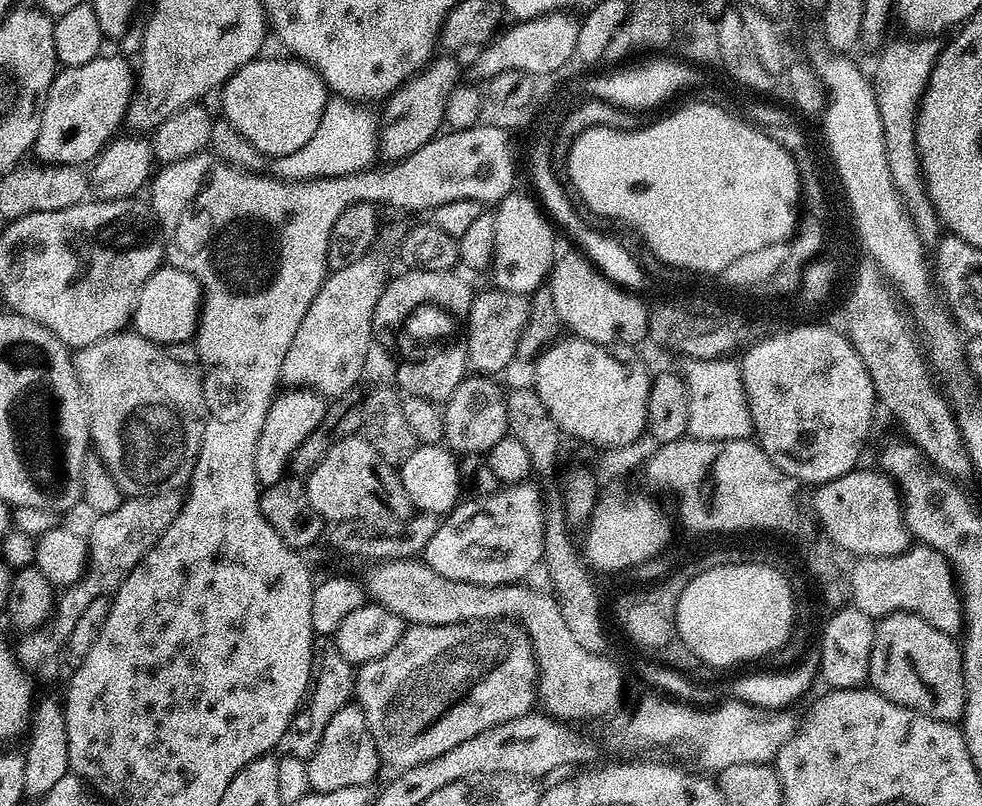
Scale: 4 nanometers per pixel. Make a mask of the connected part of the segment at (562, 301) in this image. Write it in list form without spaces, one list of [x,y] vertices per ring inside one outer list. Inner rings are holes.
[[[579,251],[568,252],[553,263],[546,286],[554,294],[561,325],[573,337],[609,346],[636,346],[648,336],[647,303],[610,281]]]

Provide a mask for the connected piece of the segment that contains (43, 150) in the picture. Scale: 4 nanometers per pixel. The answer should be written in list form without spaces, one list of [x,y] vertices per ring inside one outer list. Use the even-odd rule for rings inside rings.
[[[101,54],[95,60],[82,66],[64,68],[57,71],[50,86],[50,94],[46,98],[46,106],[42,114],[42,126],[38,130],[38,138],[34,145],[34,156],[45,165],[75,164],[87,165],[95,161],[104,150],[104,145],[117,135],[119,124],[125,123],[128,115],[128,105],[132,103],[134,91],[134,68],[127,64],[120,54],[107,56]]]

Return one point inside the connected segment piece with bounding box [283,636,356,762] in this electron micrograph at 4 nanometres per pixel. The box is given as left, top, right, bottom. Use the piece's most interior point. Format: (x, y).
(333, 685)

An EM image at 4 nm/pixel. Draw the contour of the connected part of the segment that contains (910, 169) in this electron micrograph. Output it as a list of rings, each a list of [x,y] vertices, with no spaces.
[[[904,38],[885,43],[876,64],[874,87],[878,114],[882,118],[882,130],[886,142],[886,156],[894,186],[904,198],[904,203],[918,234],[925,242],[937,239],[938,217],[936,207],[930,202],[924,189],[924,176],[920,173],[920,152],[916,148],[916,116],[920,112],[920,99],[928,89],[928,79],[936,59],[940,57],[941,41],[936,38]]]

